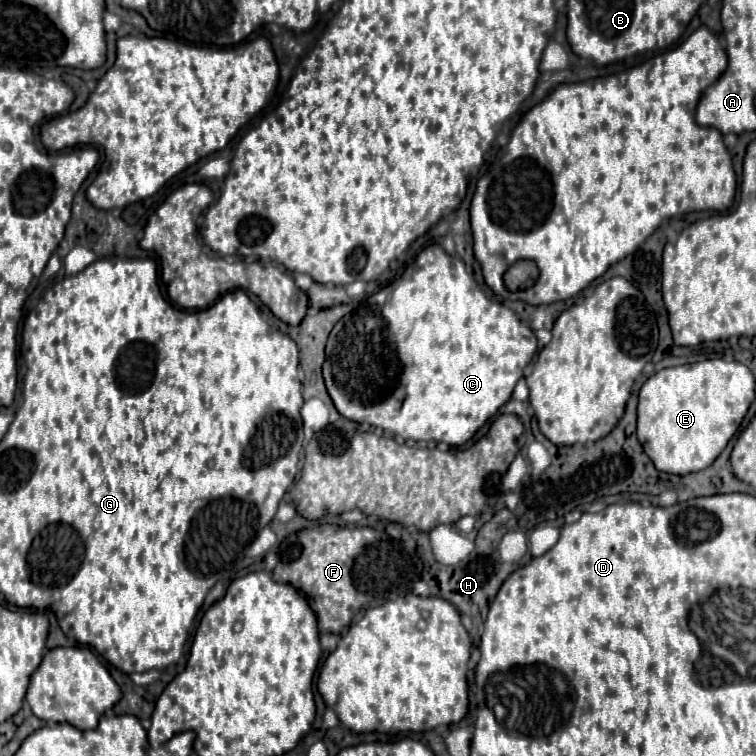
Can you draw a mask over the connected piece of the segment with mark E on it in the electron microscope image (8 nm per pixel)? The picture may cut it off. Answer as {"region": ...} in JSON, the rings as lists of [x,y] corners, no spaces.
{"region":[[[728,349],[718,359],[706,359],[690,365],[668,367],[654,373],[638,393],[638,441],[658,471],[686,475],[712,465],[732,435],[738,431],[750,403],[754,399],[754,375],[735,361]]]}

